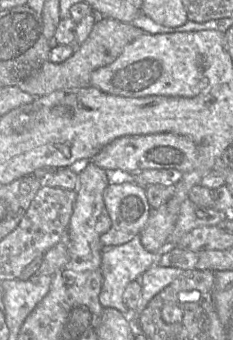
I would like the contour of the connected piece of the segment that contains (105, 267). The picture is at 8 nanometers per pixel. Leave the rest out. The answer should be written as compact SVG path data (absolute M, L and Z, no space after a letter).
M139 234L125 244L104 247L101 265L103 282L99 295L99 301L103 308L115 308L130 317L135 311L129 311L123 301L123 294L127 285L138 280L152 266L158 265L161 256L161 252L152 253L144 248Z

